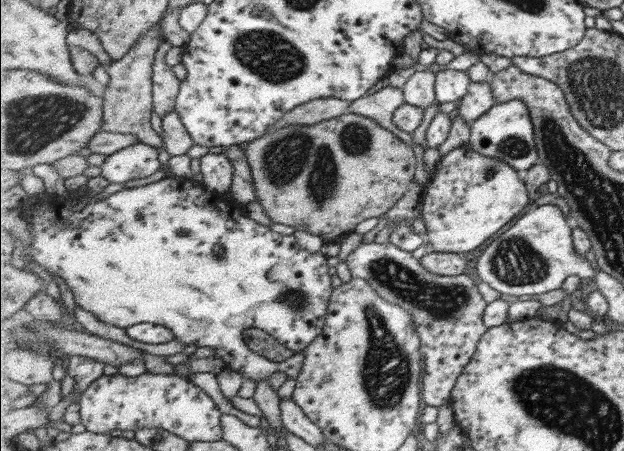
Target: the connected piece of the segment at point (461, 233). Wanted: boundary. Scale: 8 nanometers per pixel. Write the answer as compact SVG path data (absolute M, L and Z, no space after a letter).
M469 144L451 150L438 161L425 189L420 219L424 220L428 242L436 252L462 254L476 250L516 214L528 209L529 190L522 173L506 161L480 154Z

